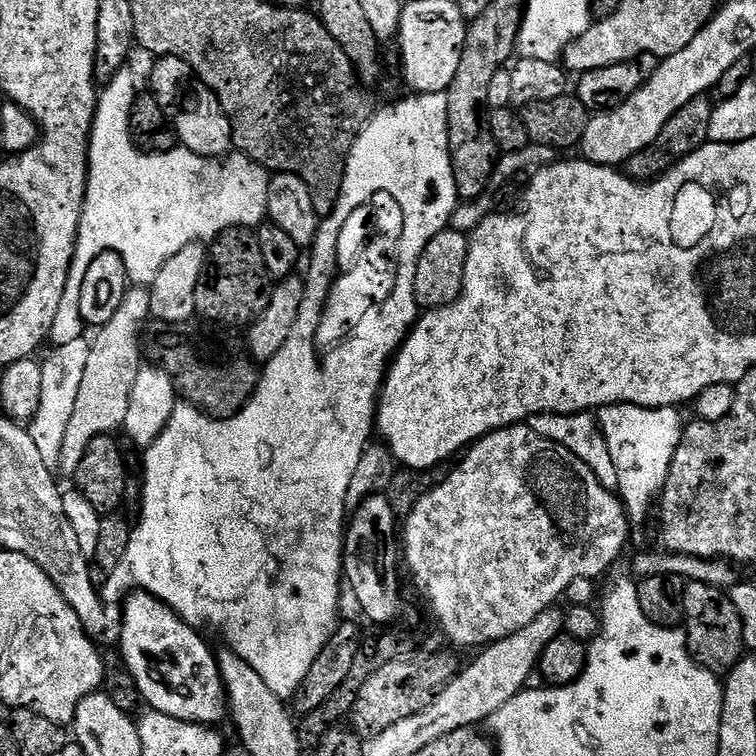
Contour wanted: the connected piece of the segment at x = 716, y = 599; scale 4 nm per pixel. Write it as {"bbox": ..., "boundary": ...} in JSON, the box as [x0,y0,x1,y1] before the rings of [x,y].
{"bbox":[682,580,745,674],"boundary":[[[697,580],[682,588],[682,631],[686,637],[688,654],[700,667],[717,674],[727,674],[745,655],[742,624],[734,606],[721,589],[712,588]]]}

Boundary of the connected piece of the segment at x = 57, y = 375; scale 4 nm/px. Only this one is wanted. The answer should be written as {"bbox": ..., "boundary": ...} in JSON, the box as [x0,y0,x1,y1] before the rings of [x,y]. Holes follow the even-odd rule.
{"bbox":[30,338,88,466],"boundary":[[[73,338],[69,344],[62,344],[51,349],[52,354],[40,364],[42,370],[42,402],[38,402],[38,414],[30,422],[30,431],[38,454],[42,454],[44,463],[52,466],[60,460],[62,438],[66,434],[66,422],[74,410],[74,398],[78,396],[78,382],[86,366],[88,344]],[[55,462],[55,463],[54,463]]]}

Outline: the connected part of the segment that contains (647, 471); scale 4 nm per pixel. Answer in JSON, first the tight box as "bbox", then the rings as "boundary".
{"bbox":[526,404,682,525],"boundary":[[[612,404],[609,408],[599,409],[600,428],[591,411],[575,412],[569,416],[538,414],[531,416],[526,424],[534,434],[561,444],[567,452],[572,452],[589,466],[595,465],[595,460],[602,459],[608,452],[608,460],[616,471],[616,484],[620,487],[619,499],[629,521],[636,525],[647,518],[651,508],[653,511],[660,491],[664,488],[664,479],[668,476],[670,462],[682,435],[678,413],[676,408],[639,408],[633,404]]]}

